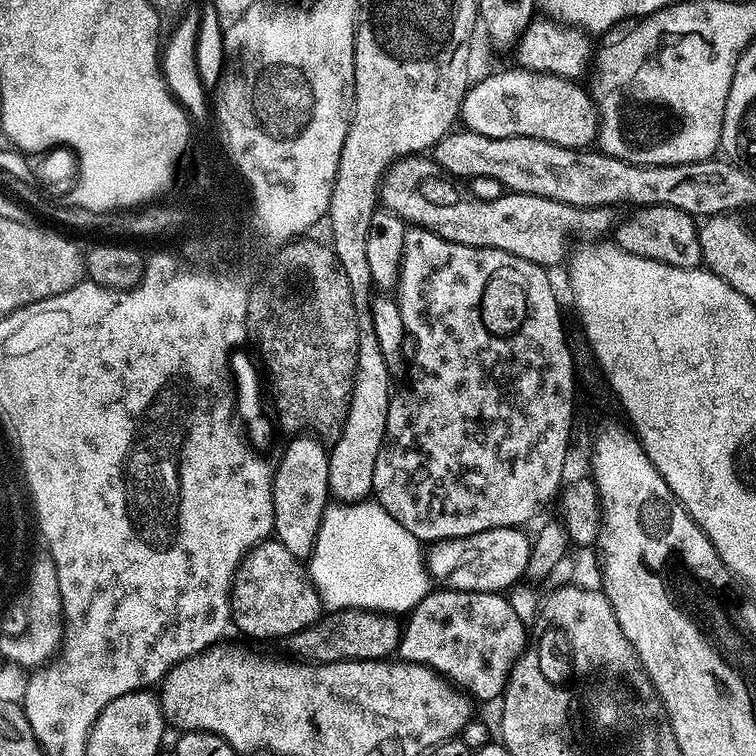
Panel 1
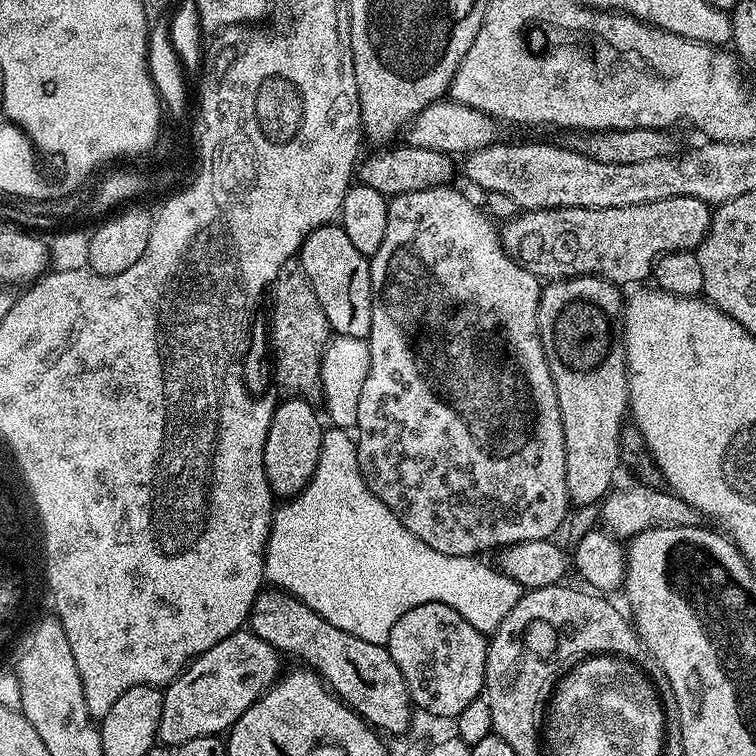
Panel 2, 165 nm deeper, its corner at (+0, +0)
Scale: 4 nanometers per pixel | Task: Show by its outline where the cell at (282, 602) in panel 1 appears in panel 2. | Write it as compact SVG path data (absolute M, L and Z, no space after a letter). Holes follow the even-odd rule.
M283 590L261 591L252 604L250 631L277 652L289 652L297 656L300 659L297 661L315 672L331 691L352 711L359 712L373 729L381 733L389 732L392 736L407 730L414 705L408 697L402 670L394 666L394 658L390 658L385 645L371 644L354 634L346 634L346 630L338 630L338 626L330 626L326 618L312 612L302 601Z

